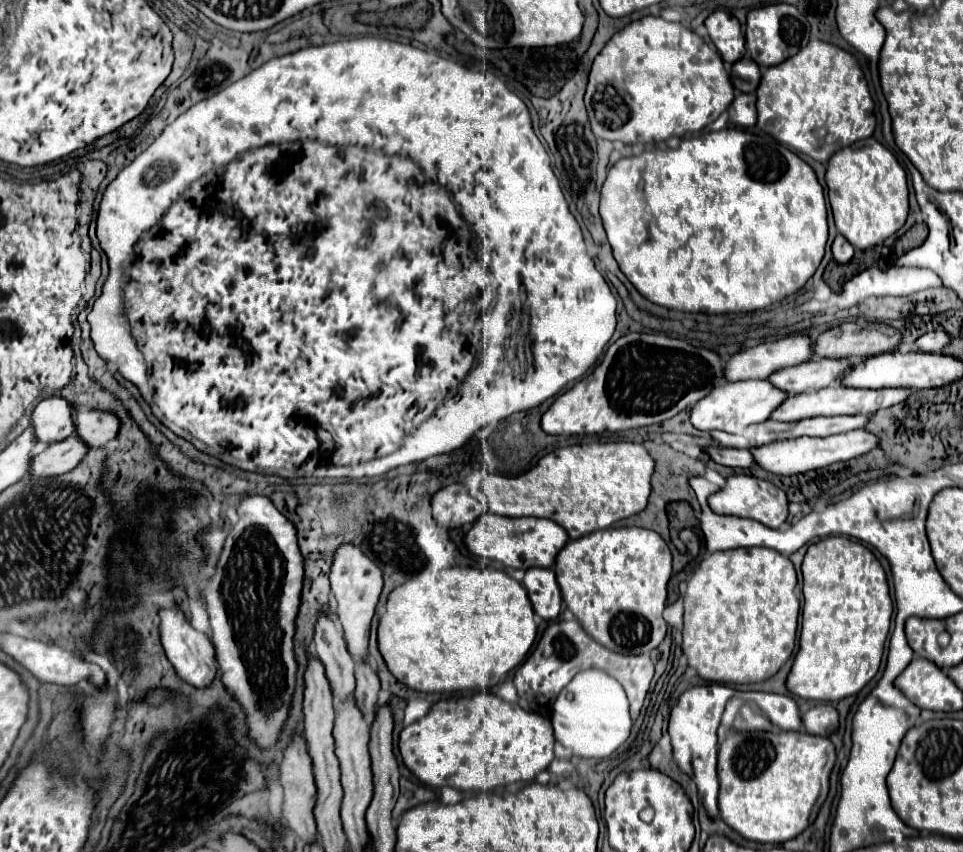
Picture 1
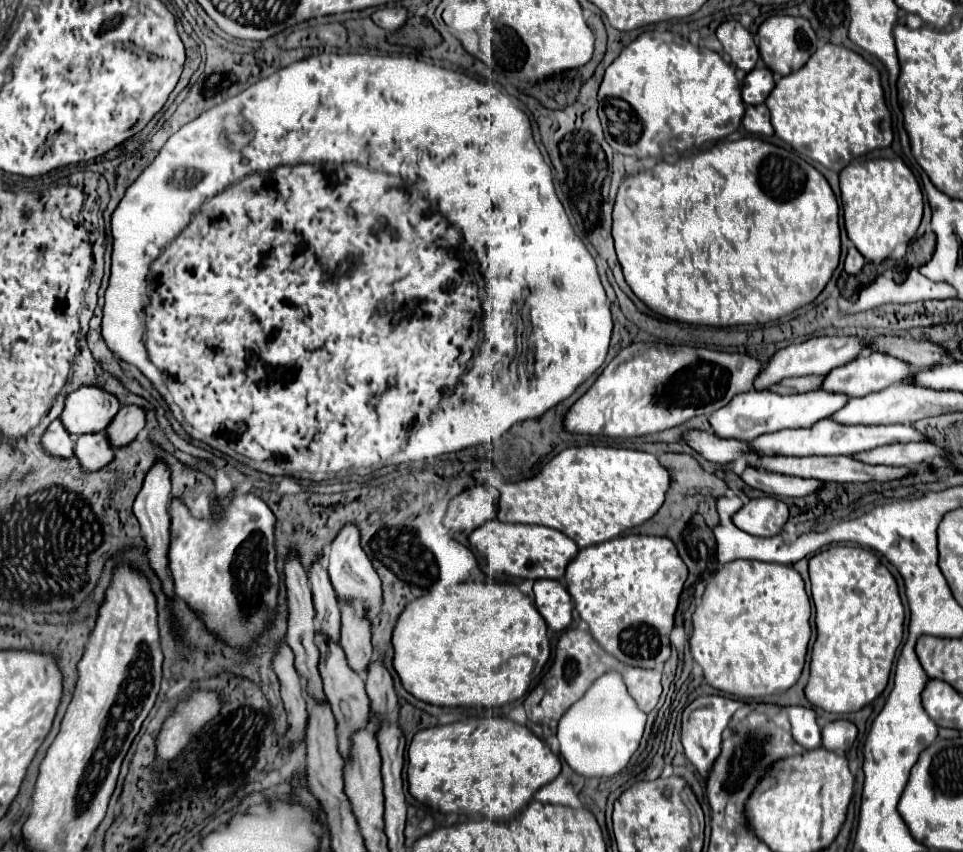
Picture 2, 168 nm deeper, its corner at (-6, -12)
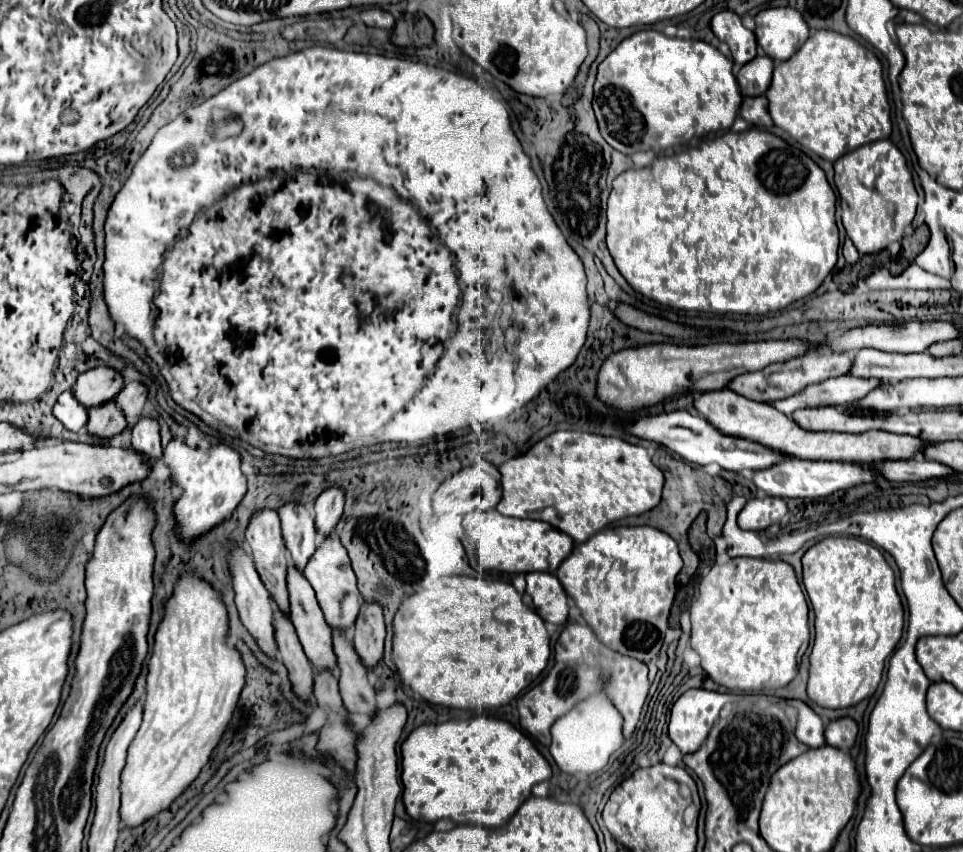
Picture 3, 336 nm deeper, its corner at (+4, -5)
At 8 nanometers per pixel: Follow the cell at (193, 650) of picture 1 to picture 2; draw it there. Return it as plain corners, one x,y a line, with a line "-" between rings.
156,463
152,467
152,471
148,471
142,491
138,493
136,501
134,501
134,515
142,527
144,533
144,541
146,541
146,555
150,561
152,571
158,575
160,583
162,583
162,591
166,597
174,597
174,581
168,569
168,549
170,549
170,513
168,513
168,505
170,505
170,475
164,463

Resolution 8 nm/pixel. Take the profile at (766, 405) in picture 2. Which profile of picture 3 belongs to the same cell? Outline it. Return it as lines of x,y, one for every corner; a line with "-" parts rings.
840,376
840,378
828,378
820,384
808,386
804,392
772,402
774,408
790,416
796,408
806,406
832,406
832,404
852,404
860,398
864,398
874,388
882,386
884,382
880,378
858,378
858,376

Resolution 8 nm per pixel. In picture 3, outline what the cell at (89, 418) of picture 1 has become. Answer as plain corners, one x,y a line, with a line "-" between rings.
130,382
120,390
114,400
116,404
120,404
120,408
124,408
124,414
128,418
138,418
142,416
142,408
148,400
148,388
142,382

